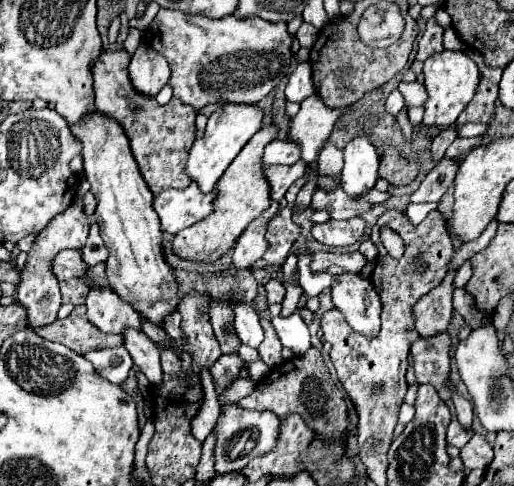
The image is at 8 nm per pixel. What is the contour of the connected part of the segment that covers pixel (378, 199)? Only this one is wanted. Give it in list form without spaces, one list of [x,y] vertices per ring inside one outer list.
[[[373,188],[370,191],[368,191],[365,195],[357,197],[356,199],[364,200],[373,205],[381,205],[384,204],[387,201],[387,199],[389,199],[389,197],[391,197],[391,193],[389,193],[389,191],[381,192]]]

